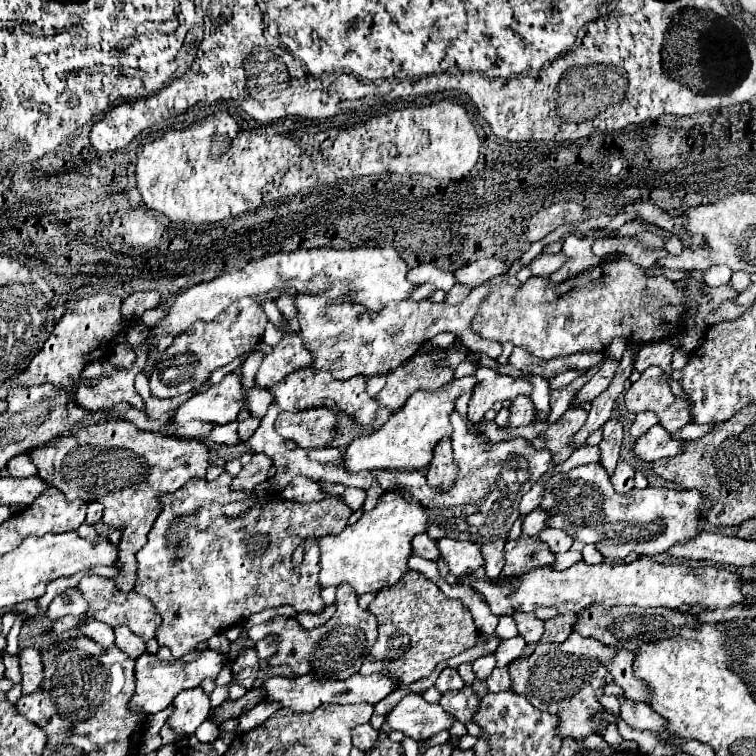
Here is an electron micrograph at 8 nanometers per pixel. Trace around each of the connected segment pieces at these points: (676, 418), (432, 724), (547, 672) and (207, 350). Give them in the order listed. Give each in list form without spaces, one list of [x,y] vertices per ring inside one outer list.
[[[649,367],[641,373],[641,379],[625,391],[625,405],[631,413],[657,413],[659,424],[669,433],[679,431],[691,421],[689,403],[671,393],[667,375],[659,367]]]
[[[409,693],[387,713],[387,725],[407,737],[419,741],[437,735],[443,729],[451,729],[455,717],[445,711],[439,703],[427,703],[421,695]]]
[[[575,631],[563,643],[539,643],[531,657],[511,661],[509,673],[513,679],[513,691],[533,701],[537,709],[557,713],[561,717],[559,735],[563,739],[585,739],[587,735],[597,733],[597,729],[607,727],[607,723],[593,719],[593,713],[601,709],[599,697],[603,695],[603,685],[613,681],[605,667],[605,661],[613,657],[613,651],[613,647],[603,645],[593,637],[583,637]]]
[[[243,297],[235,301],[225,311],[221,311],[211,323],[205,321],[193,323],[189,331],[175,337],[173,343],[163,353],[157,355],[149,379],[151,393],[159,399],[167,399],[169,391],[171,395],[183,395],[191,389],[201,387],[209,379],[211,371],[215,371],[217,367],[223,367],[241,355],[253,353],[263,339],[265,325],[267,325],[267,315],[263,307],[251,297]]]

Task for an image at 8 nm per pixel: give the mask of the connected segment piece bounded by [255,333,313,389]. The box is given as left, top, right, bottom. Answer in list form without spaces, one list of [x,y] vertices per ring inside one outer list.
[[[291,333],[279,341],[271,355],[263,357],[255,375],[255,385],[271,389],[277,381],[281,381],[281,377],[309,365],[313,365],[311,351],[301,343],[299,333]]]

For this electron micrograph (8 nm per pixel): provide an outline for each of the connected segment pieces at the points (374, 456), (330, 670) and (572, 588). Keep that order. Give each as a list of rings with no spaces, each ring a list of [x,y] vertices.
[[[473,376],[454,379],[437,391],[415,391],[407,403],[395,411],[377,431],[355,437],[343,451],[343,465],[347,471],[357,473],[363,469],[405,469],[423,471],[431,459],[433,449],[441,437],[451,435],[449,417],[453,413],[453,403],[459,395],[472,392],[476,388]]]
[[[339,585],[337,587],[337,613],[321,627],[315,627],[311,631],[299,627],[293,619],[275,617],[269,623],[255,625],[249,629],[249,639],[259,641],[267,635],[279,635],[279,651],[271,657],[271,665],[287,663],[293,667],[295,675],[315,675],[321,679],[347,679],[355,673],[359,673],[361,663],[369,655],[375,639],[377,639],[377,619],[367,609],[361,609],[358,605],[357,593],[353,593],[351,585]]]
[[[639,557],[633,563],[611,563],[603,561],[599,565],[587,565],[585,561],[557,571],[551,567],[529,569],[517,577],[497,577],[497,579],[477,579],[471,573],[457,577],[459,585],[471,587],[483,597],[491,613],[497,617],[513,615],[517,611],[531,611],[539,619],[551,619],[561,613],[579,613],[589,605],[637,605],[637,607],[691,607],[701,605],[707,609],[725,609],[741,601],[741,579],[725,569],[717,567],[691,567],[691,565],[661,565],[649,557]]]

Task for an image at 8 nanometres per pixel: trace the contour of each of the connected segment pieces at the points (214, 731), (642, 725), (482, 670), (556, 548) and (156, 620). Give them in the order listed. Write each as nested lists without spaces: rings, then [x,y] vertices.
[[[207,719],[205,723],[201,723],[201,725],[197,727],[195,735],[197,735],[197,739],[199,739],[201,743],[215,743],[215,739],[219,737],[219,727],[217,727],[211,719]]]
[[[617,697],[619,699],[619,715],[621,719],[639,729],[639,731],[655,731],[661,733],[663,737],[671,737],[671,733],[667,733],[665,729],[665,719],[659,717],[653,709],[649,709],[647,703],[639,703],[639,701],[629,701],[627,697]]]
[[[487,654],[485,657],[479,657],[479,659],[473,663],[473,669],[475,669],[477,679],[487,679],[487,677],[491,675],[491,671],[495,669],[495,655]]]
[[[545,529],[539,537],[551,547],[553,553],[565,553],[573,545],[573,537],[567,535],[563,529]]]
[[[87,575],[81,579],[79,583],[79,591],[81,595],[85,597],[85,601],[89,603],[89,613],[87,617],[89,619],[97,619],[97,621],[103,621],[111,627],[119,627],[119,625],[127,625],[133,633],[137,633],[139,637],[143,637],[145,641],[149,641],[151,637],[155,637],[155,631],[157,627],[161,625],[161,615],[157,613],[155,605],[145,599],[143,595],[135,593],[135,591],[129,591],[129,593],[123,593],[115,587],[115,583],[107,577],[99,577],[99,575]]]

